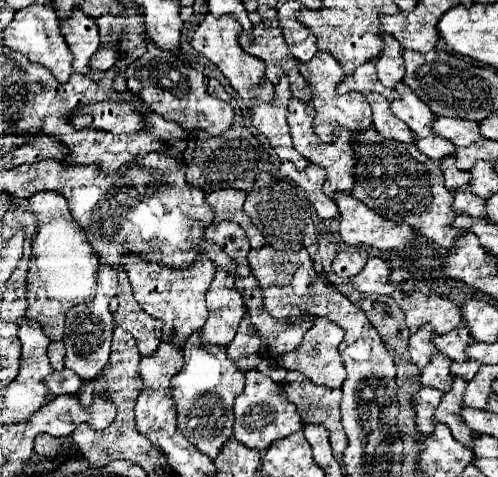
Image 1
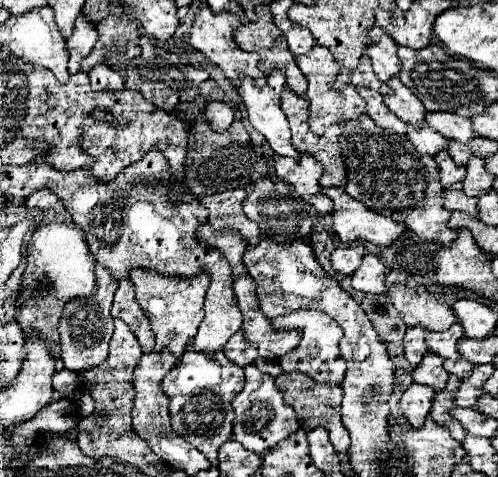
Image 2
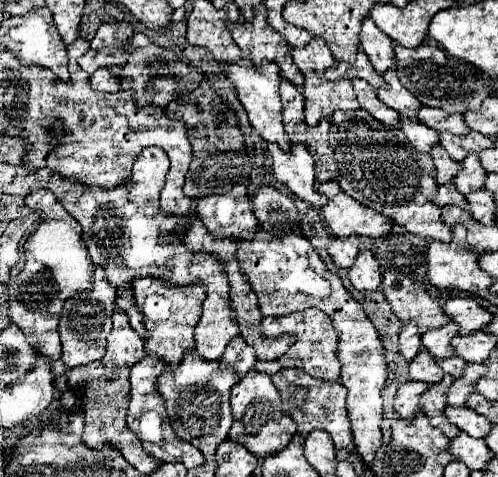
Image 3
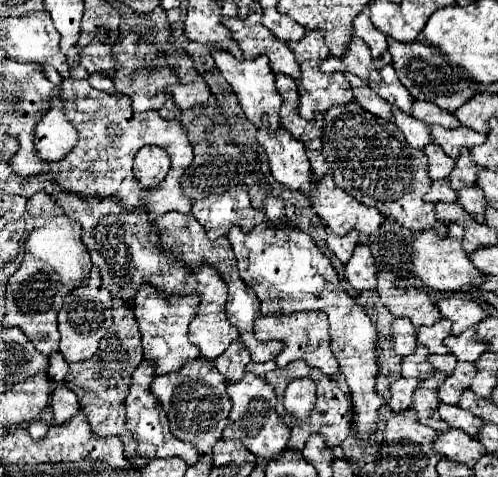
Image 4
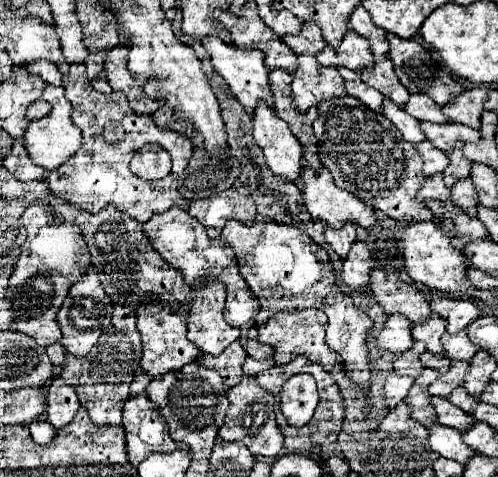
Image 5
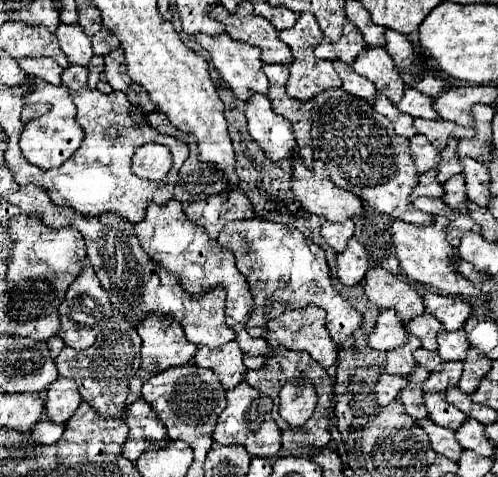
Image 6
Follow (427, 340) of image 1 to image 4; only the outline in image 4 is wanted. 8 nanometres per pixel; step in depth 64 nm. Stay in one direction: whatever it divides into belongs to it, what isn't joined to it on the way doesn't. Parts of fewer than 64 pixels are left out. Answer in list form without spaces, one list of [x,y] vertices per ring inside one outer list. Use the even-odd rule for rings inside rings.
[[[394,318],[392,346],[394,346],[394,352],[400,356],[408,356],[416,350],[416,328],[408,318]]]

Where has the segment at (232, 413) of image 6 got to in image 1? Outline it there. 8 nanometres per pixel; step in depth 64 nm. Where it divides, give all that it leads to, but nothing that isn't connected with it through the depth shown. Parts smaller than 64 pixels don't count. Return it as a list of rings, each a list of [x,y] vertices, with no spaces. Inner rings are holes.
[[[248,370],[246,372],[246,388],[244,392],[234,400],[234,438],[240,440],[244,446],[252,450],[264,452],[274,440],[286,438],[292,432],[302,430],[300,416],[296,412],[296,406],[286,400],[282,384],[274,382],[270,376],[258,372],[258,370]]]

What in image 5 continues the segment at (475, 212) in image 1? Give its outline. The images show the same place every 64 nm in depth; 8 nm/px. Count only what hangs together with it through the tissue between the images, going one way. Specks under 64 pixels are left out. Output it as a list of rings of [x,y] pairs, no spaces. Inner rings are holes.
[[[430,176],[426,178],[426,182],[422,184],[420,192],[416,194],[416,198],[422,202],[422,200],[428,200],[428,198],[434,198],[434,200],[448,200],[450,198],[450,190],[444,186],[442,182],[442,176]]]

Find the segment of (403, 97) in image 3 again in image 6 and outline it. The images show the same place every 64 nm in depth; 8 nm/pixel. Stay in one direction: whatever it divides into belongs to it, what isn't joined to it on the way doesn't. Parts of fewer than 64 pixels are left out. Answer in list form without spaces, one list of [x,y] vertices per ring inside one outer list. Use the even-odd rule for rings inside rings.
[[[364,48],[364,56],[360,60],[354,60],[352,68],[368,78],[378,92],[382,92],[386,98],[390,98],[394,104],[402,98],[404,92],[404,82],[400,74],[394,68],[392,58],[384,48]]]

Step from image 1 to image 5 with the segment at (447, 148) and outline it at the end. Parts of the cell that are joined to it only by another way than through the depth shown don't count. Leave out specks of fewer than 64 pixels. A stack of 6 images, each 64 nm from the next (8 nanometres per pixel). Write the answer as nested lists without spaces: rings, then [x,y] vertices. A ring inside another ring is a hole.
[[[384,100],[382,114],[384,114],[384,116],[402,132],[404,140],[416,144],[416,142],[420,142],[420,140],[426,138],[426,136],[422,134],[422,130],[420,130],[420,122],[418,122],[416,118],[408,116],[404,110],[400,110],[400,106],[392,104],[390,100]]]

